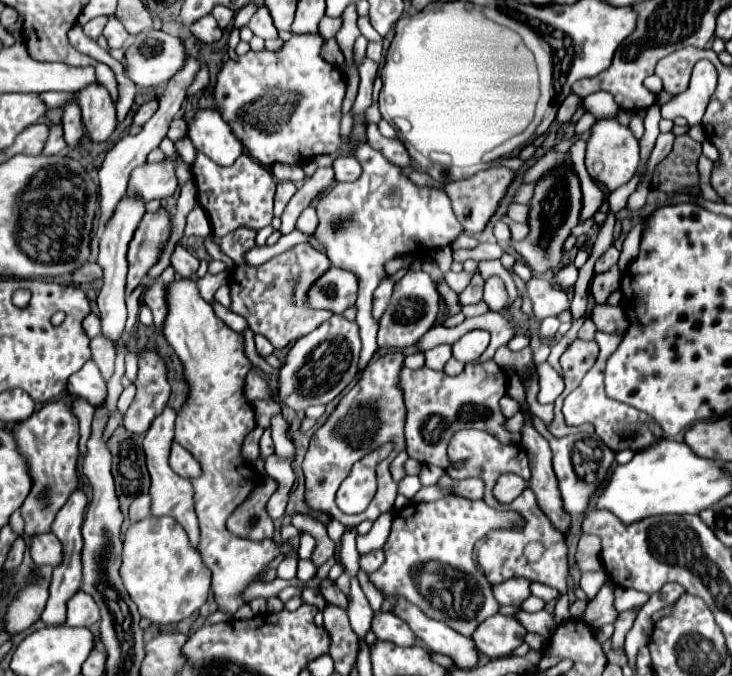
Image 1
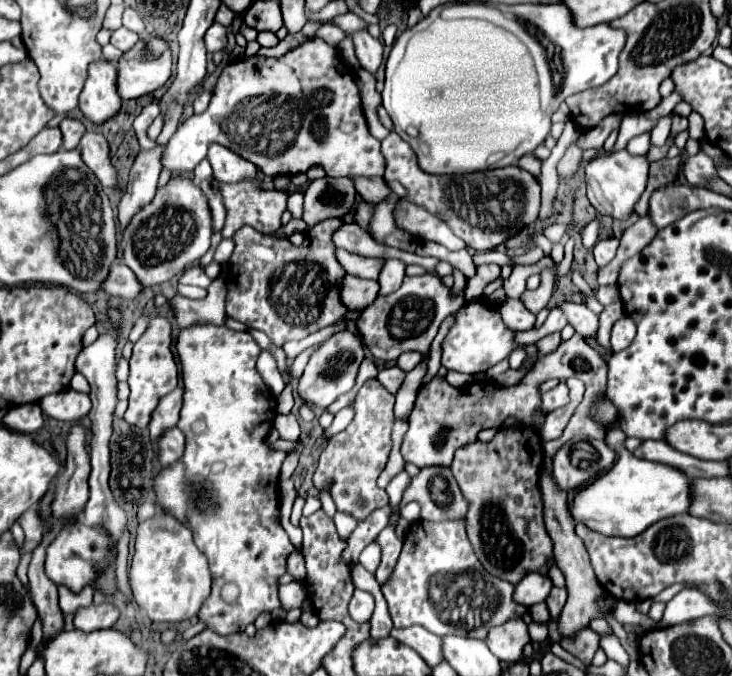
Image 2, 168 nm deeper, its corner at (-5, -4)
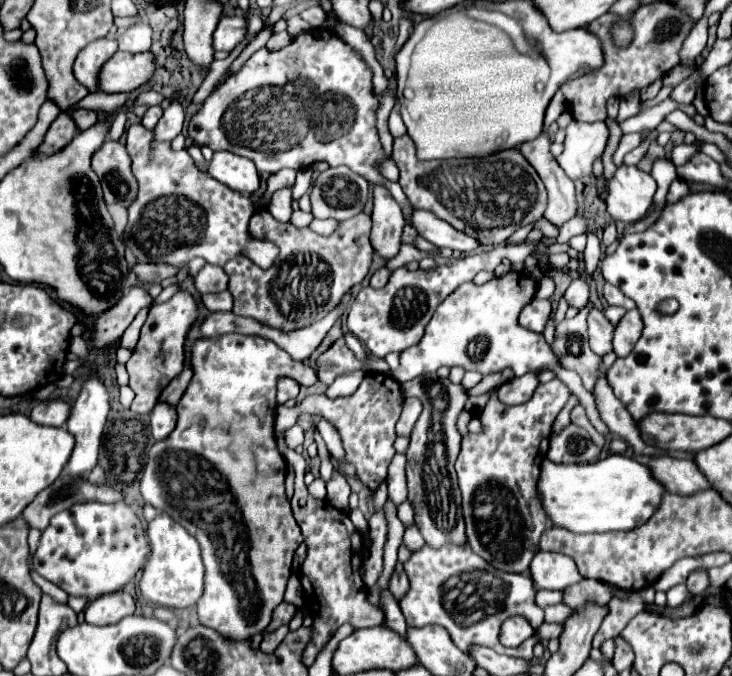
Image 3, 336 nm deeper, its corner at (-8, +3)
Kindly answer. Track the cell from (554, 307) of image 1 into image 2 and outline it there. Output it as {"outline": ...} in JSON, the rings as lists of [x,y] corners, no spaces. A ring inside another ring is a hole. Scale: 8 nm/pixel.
{"outline":[[[561,301],[557,305],[557,309],[561,309],[569,321],[569,325],[575,327],[575,331],[583,337],[595,337],[597,331],[597,315],[591,313],[585,305],[581,303],[573,303],[573,301]]]}

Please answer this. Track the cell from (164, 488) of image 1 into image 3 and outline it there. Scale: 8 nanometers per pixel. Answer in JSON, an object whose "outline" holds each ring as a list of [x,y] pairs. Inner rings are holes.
{"outline":[[[186,366],[176,378],[170,380],[170,384],[168,384],[168,386],[164,388],[164,392],[160,394],[160,400],[164,400],[164,402],[170,404],[170,406],[176,406],[178,400],[180,400],[180,396],[184,394],[184,388],[188,386],[190,378],[192,378],[192,370],[190,370],[190,366]]]}

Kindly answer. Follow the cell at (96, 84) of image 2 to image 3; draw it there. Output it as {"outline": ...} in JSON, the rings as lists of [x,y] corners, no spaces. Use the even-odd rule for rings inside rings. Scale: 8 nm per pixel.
{"outline":[[[102,38],[102,40],[94,40],[88,46],[84,46],[74,62],[74,74],[76,78],[90,88],[92,92],[96,90],[96,72],[100,70],[100,64],[104,64],[104,60],[108,60],[108,56],[112,56],[118,50],[116,40],[110,38]]]}

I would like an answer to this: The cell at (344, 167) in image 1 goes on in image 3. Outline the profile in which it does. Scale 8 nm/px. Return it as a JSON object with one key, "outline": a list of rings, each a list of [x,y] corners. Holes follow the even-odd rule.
{"outline":[[[414,210],[412,224],[418,230],[418,234],[422,238],[426,238],[428,242],[432,242],[434,246],[440,246],[440,248],[446,246],[446,248],[458,250],[462,254],[470,254],[480,248],[480,242],[476,242],[472,236],[452,228],[448,222],[432,216],[430,212]]]}

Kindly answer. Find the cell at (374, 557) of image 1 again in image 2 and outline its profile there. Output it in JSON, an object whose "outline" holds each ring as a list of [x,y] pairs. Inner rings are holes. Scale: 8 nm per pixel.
{"outline":[[[387,525],[375,539],[379,545],[381,545],[381,551],[383,551],[383,557],[381,557],[381,563],[375,571],[375,577],[379,583],[385,583],[385,579],[389,579],[389,575],[393,573],[393,567],[397,563],[397,557],[401,553],[401,541],[397,537],[395,527],[393,525]]]}

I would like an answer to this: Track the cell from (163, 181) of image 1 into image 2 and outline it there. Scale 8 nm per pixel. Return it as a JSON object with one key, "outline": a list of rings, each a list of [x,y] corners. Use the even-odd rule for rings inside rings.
{"outline":[[[319,37],[305,41],[297,49],[287,51],[283,57],[253,55],[227,63],[219,75],[207,111],[201,115],[193,115],[183,125],[179,125],[177,133],[171,137],[161,157],[161,167],[169,169],[175,175],[187,175],[205,159],[207,145],[213,141],[221,143],[223,147],[229,147],[243,159],[249,159],[265,175],[271,177],[305,173],[313,165],[321,165],[329,177],[355,179],[361,175],[365,177],[383,175],[385,171],[385,159],[381,155],[379,141],[371,137],[367,129],[367,119],[361,109],[361,97],[357,83],[351,75],[351,69],[343,63],[337,49],[327,45]],[[305,95],[331,95],[331,103],[321,107],[311,107],[309,113],[305,115]]]}

